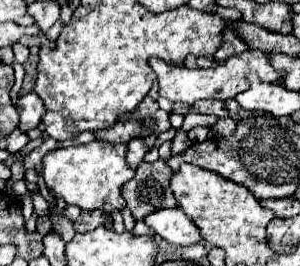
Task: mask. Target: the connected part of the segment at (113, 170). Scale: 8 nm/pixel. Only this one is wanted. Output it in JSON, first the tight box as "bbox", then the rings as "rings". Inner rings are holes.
{"bbox":[44,141,134,213],"rings":[[[92,141],[78,147],[64,147],[48,153],[44,157],[44,181],[46,187],[64,197],[68,205],[78,205],[80,209],[102,209],[106,213],[122,211],[126,201],[122,197],[122,185],[134,177],[134,171],[126,163],[126,145],[110,145]]]}

